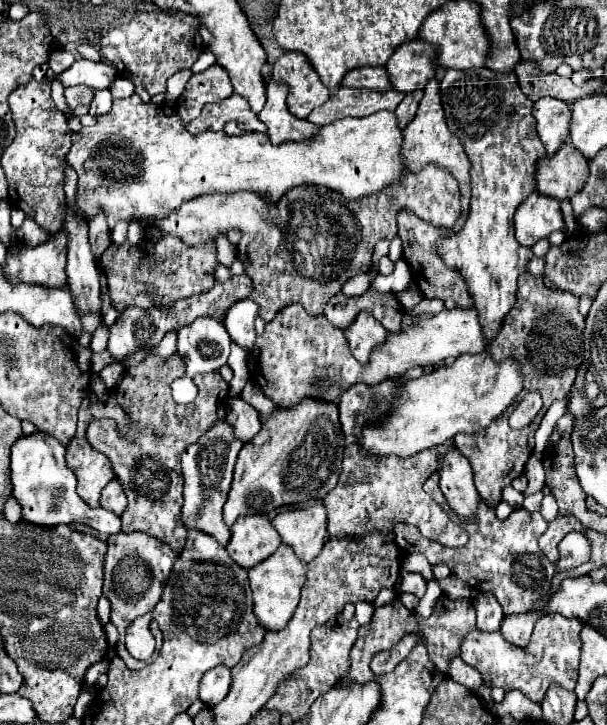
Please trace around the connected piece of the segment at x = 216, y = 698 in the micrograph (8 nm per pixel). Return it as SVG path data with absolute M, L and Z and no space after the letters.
M226 666L214 668L214 670L210 670L210 672L206 672L206 674L202 676L200 690L198 690L198 698L200 698L206 706L216 706L216 704L222 702L224 696L228 694L230 682L232 682L230 668L226 668Z

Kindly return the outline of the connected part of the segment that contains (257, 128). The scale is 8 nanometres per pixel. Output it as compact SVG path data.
M232 94L230 98L216 102L216 104L206 104L202 114L190 122L188 132L200 134L206 130L222 130L224 124L230 120L234 120L238 124L238 128L244 132L266 134L266 126L258 120L258 116L254 116L246 98L242 98L238 94Z

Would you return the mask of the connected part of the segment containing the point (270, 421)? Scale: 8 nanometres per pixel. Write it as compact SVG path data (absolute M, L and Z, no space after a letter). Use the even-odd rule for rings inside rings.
M254 382L244 386L240 398L262 412L264 426L238 454L232 488L224 506L224 522L232 526L240 516L266 514L286 504L322 500L324 494L338 484L342 470L344 434L336 404L306 398L290 410L282 410L276 408Z

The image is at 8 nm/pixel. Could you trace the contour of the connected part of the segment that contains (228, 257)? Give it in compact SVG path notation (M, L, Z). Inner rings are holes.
M224 234L216 238L216 254L218 254L218 262L224 266L230 266L236 260L236 248L228 242Z

